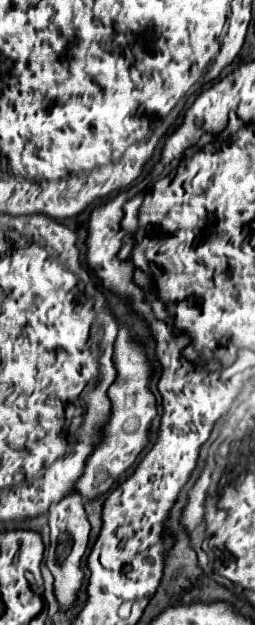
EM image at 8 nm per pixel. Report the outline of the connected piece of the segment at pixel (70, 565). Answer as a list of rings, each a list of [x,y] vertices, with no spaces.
[[[72,490],[66,498],[62,498],[62,502],[56,502],[54,506],[50,506],[48,524],[50,524],[50,548],[48,548],[46,566],[54,576],[54,590],[56,590],[60,606],[68,608],[82,586],[82,578],[84,578],[82,556],[86,552],[88,534],[90,534],[90,522],[86,518],[82,494]]]

